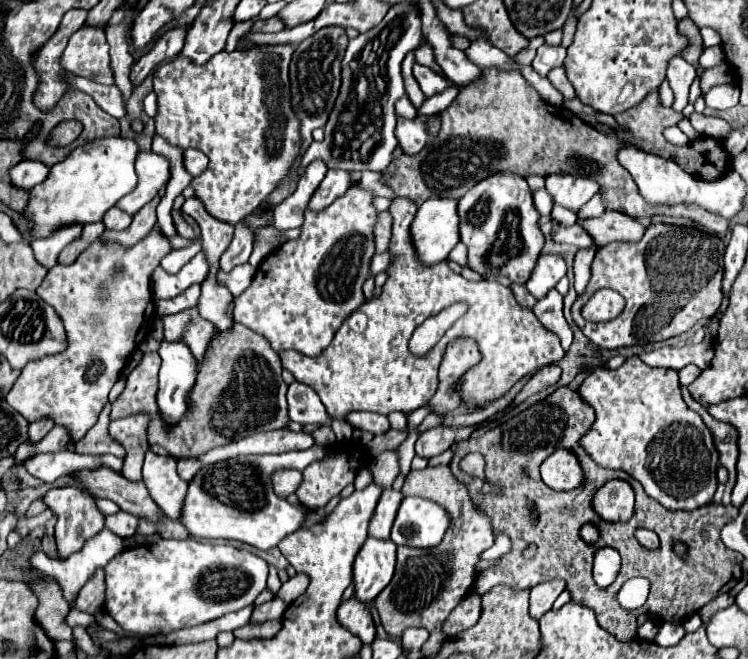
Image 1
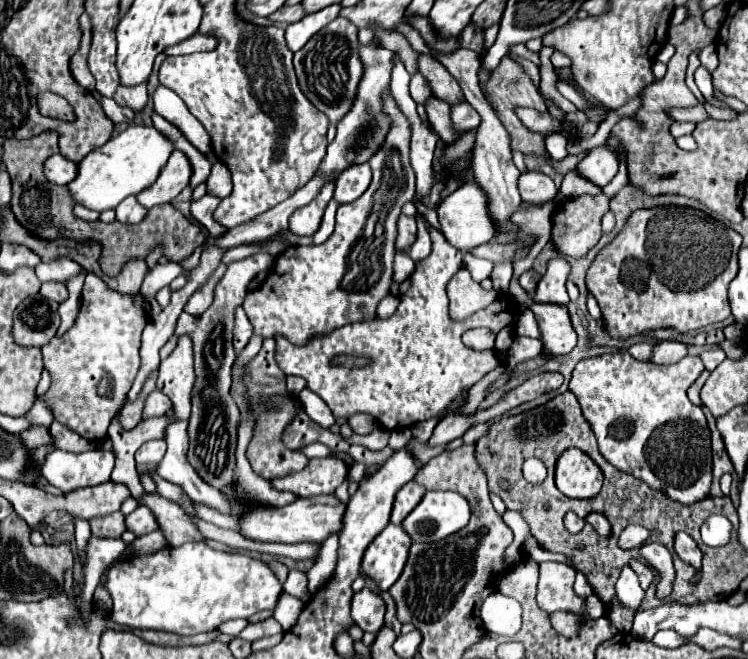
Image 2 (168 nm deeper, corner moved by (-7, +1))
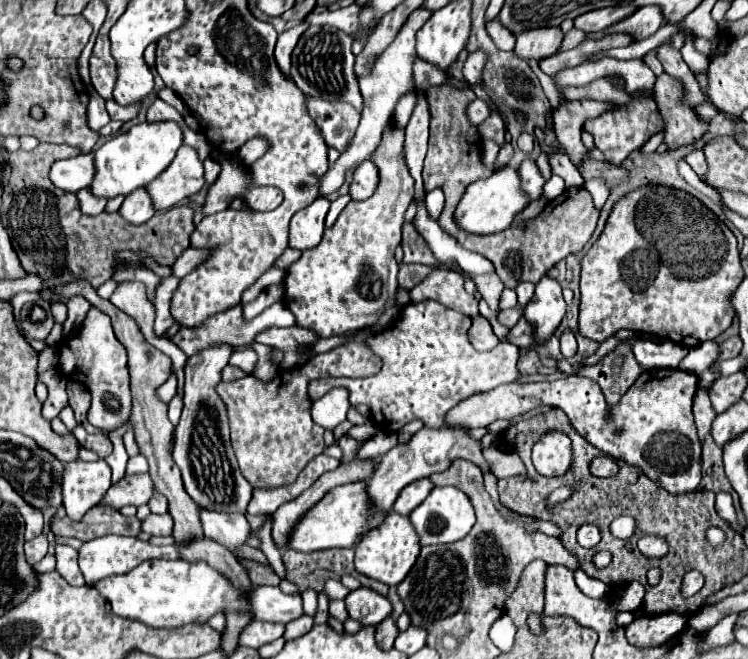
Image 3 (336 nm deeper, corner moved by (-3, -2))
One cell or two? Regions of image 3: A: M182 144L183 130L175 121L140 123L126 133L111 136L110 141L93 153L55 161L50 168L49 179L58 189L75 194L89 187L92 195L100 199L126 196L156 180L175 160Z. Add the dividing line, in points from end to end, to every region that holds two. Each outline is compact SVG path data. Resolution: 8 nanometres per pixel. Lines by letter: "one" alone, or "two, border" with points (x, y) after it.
A: two, border (93, 153), (94, 175), (89, 186)

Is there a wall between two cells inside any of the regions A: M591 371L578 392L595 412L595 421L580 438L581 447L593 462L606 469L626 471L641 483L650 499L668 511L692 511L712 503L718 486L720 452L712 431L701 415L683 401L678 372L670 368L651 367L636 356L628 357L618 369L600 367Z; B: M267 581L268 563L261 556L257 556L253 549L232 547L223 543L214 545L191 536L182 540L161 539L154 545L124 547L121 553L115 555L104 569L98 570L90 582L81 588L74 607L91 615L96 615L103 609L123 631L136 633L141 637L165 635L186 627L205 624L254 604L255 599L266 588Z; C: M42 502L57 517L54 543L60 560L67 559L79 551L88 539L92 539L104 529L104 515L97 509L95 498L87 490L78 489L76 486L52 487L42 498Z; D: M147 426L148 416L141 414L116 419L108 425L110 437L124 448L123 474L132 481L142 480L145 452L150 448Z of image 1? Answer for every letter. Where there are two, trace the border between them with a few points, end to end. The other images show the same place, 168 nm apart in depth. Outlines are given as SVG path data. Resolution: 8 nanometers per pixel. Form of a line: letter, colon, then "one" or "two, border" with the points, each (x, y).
A: one
B: two, border (103, 569), (105, 584), (103, 608)
C: one
D: one

